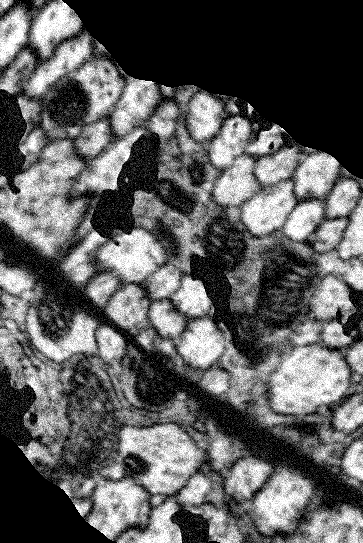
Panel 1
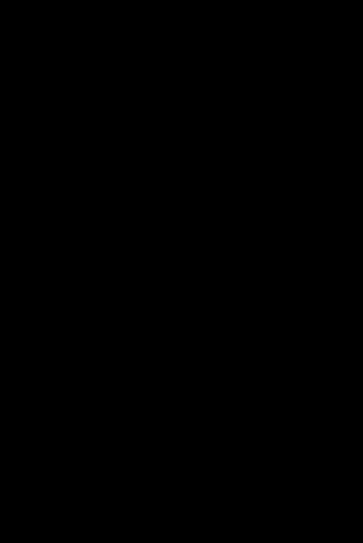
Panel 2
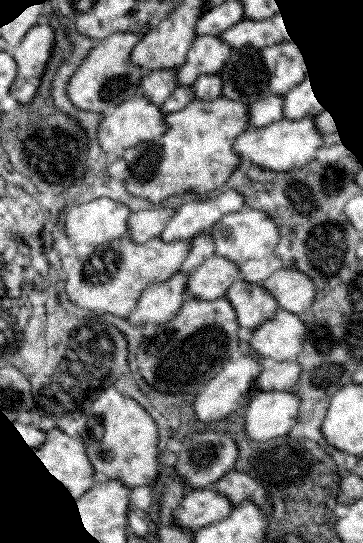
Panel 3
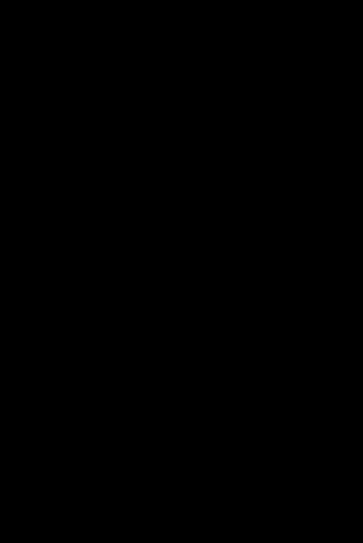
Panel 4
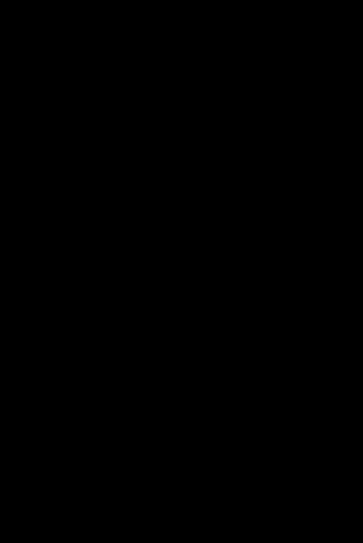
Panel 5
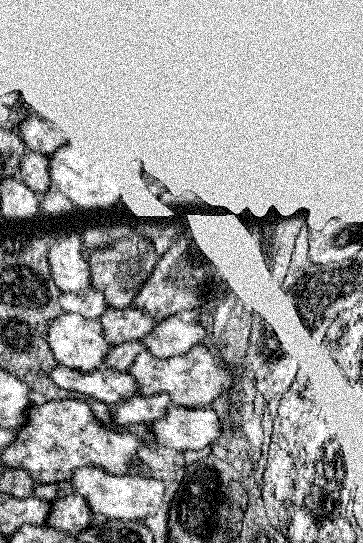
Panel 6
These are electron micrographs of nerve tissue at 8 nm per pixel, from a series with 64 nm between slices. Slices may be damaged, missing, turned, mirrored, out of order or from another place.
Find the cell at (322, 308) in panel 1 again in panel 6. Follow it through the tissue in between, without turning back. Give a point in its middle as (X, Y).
(16, 201)

